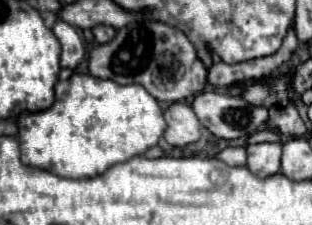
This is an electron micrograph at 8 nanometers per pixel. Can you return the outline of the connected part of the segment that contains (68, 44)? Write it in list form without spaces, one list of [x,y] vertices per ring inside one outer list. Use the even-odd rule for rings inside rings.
[[[57,20],[53,26],[53,34],[61,42],[61,68],[75,70],[81,64],[81,60],[85,58],[85,48],[83,48],[83,42],[77,36],[75,28],[69,26],[67,22]]]

